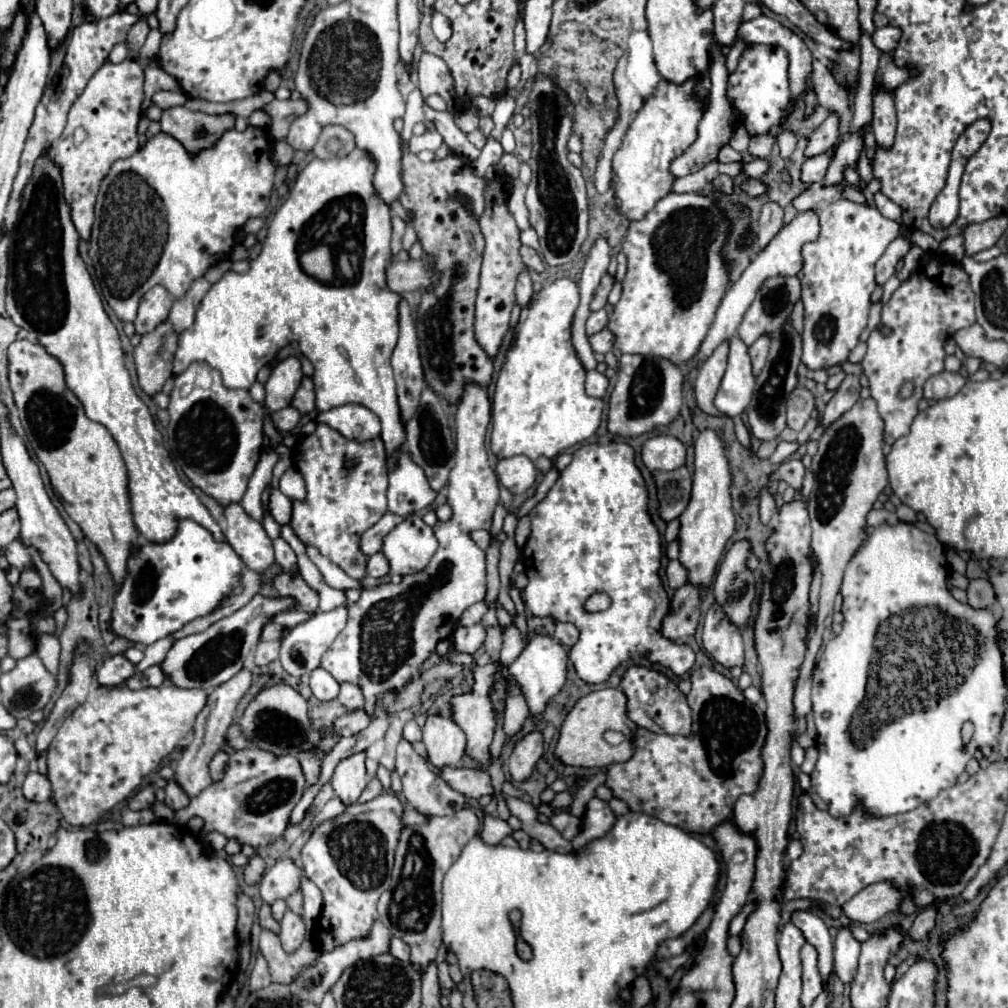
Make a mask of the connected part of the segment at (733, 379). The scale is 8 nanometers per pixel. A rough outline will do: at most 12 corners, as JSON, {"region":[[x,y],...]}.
{"region":[[732,337],[724,383],[714,405],[736,417],[750,403],[754,375],[748,347]]}

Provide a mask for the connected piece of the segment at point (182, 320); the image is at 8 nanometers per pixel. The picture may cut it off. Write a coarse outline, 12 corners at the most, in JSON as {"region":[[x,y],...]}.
{"region":[[200,277],[174,301],[168,321],[176,333],[194,323],[210,283]]}

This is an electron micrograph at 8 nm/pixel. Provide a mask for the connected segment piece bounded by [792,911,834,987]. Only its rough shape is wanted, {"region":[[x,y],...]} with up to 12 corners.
{"region":[[810,911],[792,913],[792,923],[818,951],[826,987],[832,977],[834,943],[828,927]]}

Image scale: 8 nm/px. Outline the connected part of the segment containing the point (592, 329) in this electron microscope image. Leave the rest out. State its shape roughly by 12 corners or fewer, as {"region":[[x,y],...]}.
{"region":[[604,309],[594,311],[586,321],[586,335],[602,331],[608,325]]}

